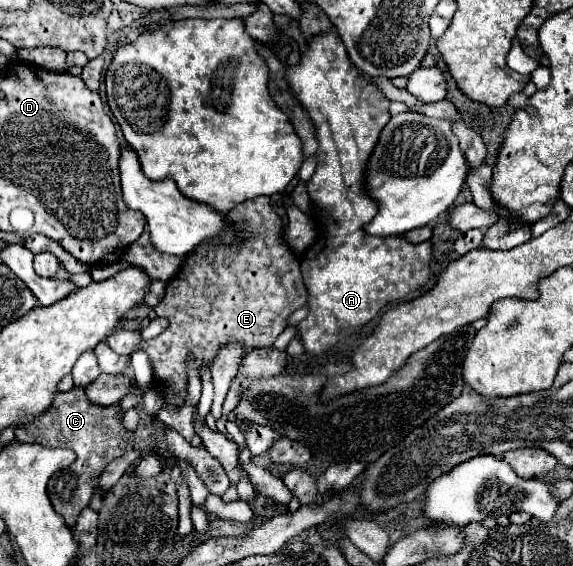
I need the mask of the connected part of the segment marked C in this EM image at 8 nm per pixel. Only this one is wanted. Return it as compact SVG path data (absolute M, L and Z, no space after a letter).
M72 387L66 393L58 393L52 407L36 421L16 429L16 441L40 443L44 447L68 447L76 453L74 463L62 471L56 471L48 483L48 497L54 505L54 511L66 519L70 529L74 529L80 511L90 503L94 495L96 477L110 461L134 447L134 433L124 427L122 415L124 411L120 409L120 403L108 407L94 405L86 397L84 387Z

